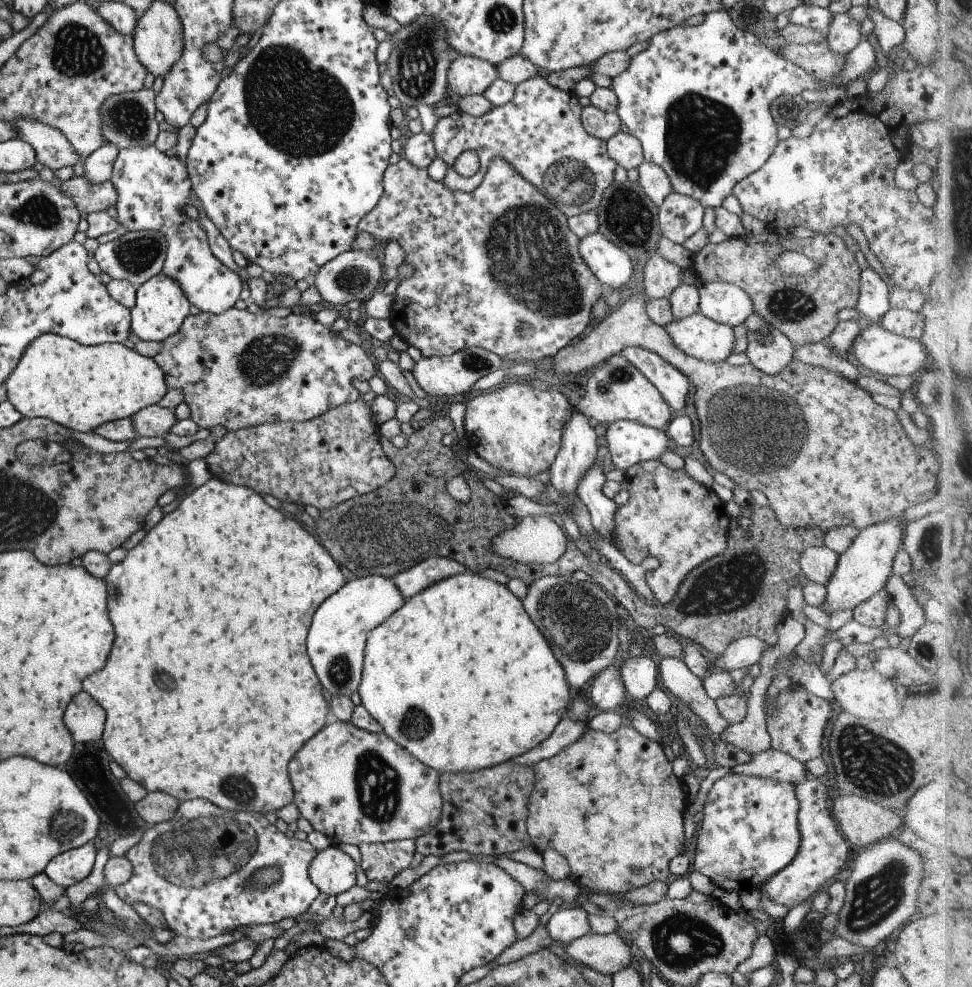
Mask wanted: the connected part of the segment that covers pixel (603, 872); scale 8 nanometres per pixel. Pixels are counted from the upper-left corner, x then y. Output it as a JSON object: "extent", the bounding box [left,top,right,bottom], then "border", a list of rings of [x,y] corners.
{"extent":[526,724,687,894],"border":[[[621,724],[617,730],[608,733],[587,729],[573,744],[560,750],[551,758],[535,763],[533,772],[534,787],[528,798],[526,818],[528,842],[539,853],[547,849],[560,852],[560,855],[567,859],[571,872],[570,879],[576,885],[583,890],[616,894],[624,893],[649,882],[667,880],[669,860],[683,852],[683,815],[687,809],[687,798],[680,777],[673,774],[672,762],[667,760],[662,746],[657,741],[643,736],[629,724]]]}

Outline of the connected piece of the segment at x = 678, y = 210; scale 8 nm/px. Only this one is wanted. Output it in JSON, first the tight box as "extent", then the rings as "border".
{"extent":[657,190,704,244],"border":[[[672,190],[657,209],[660,236],[681,244],[701,228],[703,215],[704,208],[698,200]]]}

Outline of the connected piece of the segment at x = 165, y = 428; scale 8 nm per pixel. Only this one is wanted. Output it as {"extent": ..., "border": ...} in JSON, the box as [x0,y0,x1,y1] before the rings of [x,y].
{"extent":[131,404,177,437],"border":[[[159,404],[142,408],[131,416],[132,425],[137,437],[163,436],[170,432],[172,424],[177,421],[172,408],[165,408]]]}

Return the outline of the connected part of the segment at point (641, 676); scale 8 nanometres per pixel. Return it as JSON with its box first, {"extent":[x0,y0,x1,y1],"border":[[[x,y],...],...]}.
{"extent":[619,654,658,704],"border":[[[649,654],[627,657],[619,667],[619,672],[626,694],[638,704],[643,702],[657,684],[658,668]]]}

